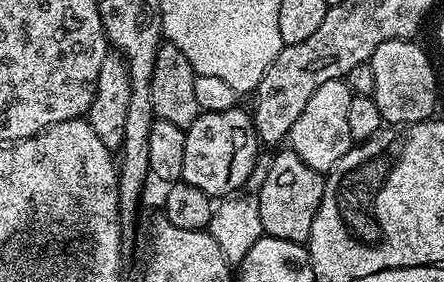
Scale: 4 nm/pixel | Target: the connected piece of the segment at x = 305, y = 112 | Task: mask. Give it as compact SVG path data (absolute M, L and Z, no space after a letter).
M344 79L326 81L326 85L318 85L318 89L314 89L314 97L306 101L306 109L302 109L298 121L294 121L286 143L291 151L302 157L306 165L310 165L310 169L321 173L331 171L332 167L338 165L338 161L342 161L342 157L346 157L348 150L354 146L349 124L352 96L352 89Z

